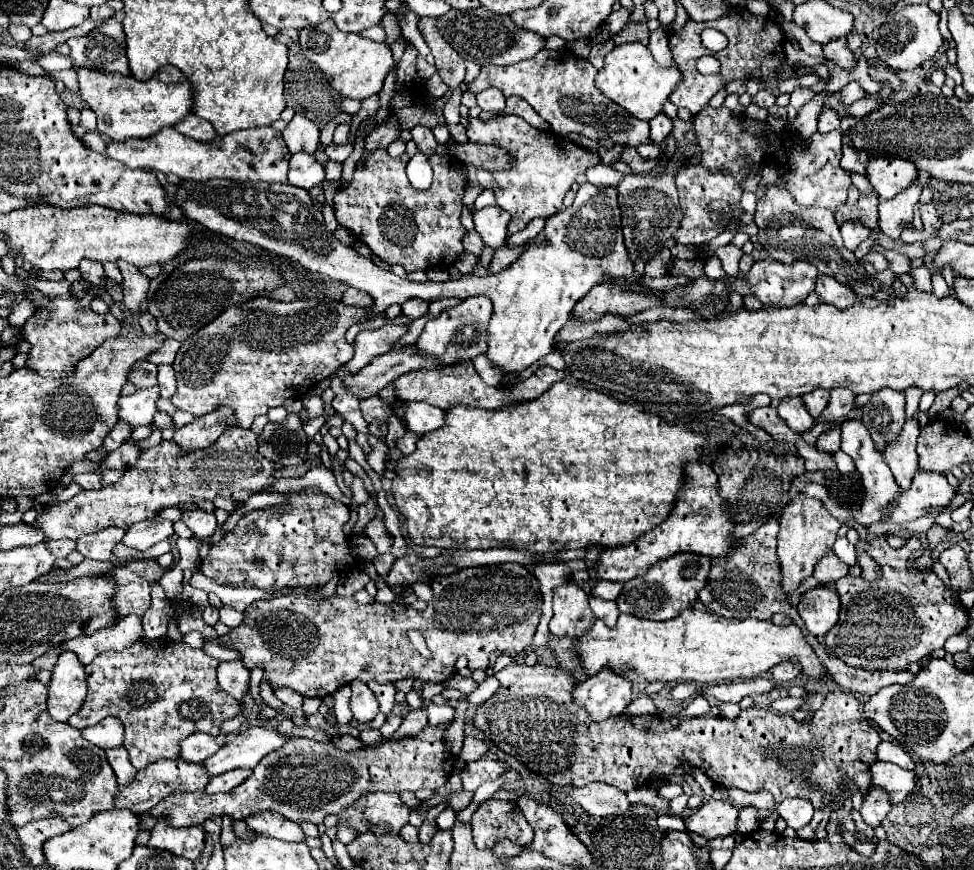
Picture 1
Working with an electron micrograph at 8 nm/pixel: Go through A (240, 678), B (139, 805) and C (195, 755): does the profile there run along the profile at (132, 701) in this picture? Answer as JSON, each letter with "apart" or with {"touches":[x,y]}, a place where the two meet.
{"A":{"touches":[222,689]},"B":{"touches":[157,761]},"C":{"touches":[189,735]}}

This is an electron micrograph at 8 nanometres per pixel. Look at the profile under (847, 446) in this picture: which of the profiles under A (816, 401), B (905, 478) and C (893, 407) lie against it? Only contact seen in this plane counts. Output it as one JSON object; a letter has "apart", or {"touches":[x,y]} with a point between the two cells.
{"A":"apart","B":{"touches":[890,471]},"C":{"touches":[870,436]}}

